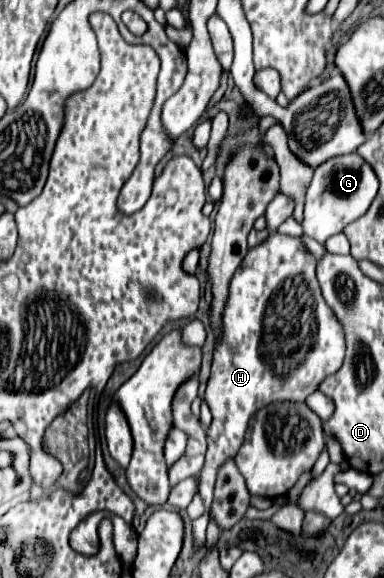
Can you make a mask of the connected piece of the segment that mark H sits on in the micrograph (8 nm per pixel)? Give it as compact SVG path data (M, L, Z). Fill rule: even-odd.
M276 232L256 248L248 250L242 266L238 266L230 282L230 298L226 300L226 310L222 312L222 342L214 348L212 374L204 398L214 416L208 428L208 452L200 472L200 496L206 510L212 502L218 470L226 458L234 458L240 450L250 418L272 402L304 402L318 390L324 378L342 368L344 354L346 340L342 324L334 318L334 310L330 310L322 298L316 280L316 258L306 250L302 240Z

